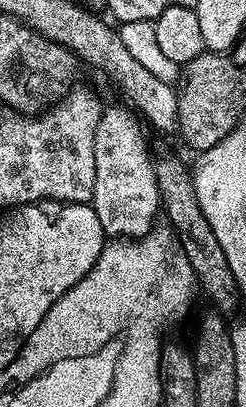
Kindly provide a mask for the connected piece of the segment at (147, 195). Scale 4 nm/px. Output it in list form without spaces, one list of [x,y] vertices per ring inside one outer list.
[[[109,106],[102,112],[95,131],[95,191],[90,204],[99,217],[100,225],[111,237],[136,239],[149,232],[154,224],[155,213],[161,207],[160,189],[157,181],[156,162],[149,151],[149,143],[143,129],[142,118],[123,107]]]

